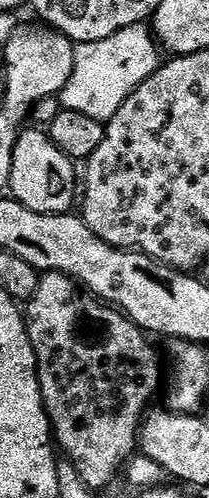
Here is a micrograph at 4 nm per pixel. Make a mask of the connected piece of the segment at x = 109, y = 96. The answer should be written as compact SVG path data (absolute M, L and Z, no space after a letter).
M145 23L127 27L111 35L111 39L79 43L75 48L72 75L59 94L60 106L107 123L130 94L159 68L163 61L160 55L158 42Z

